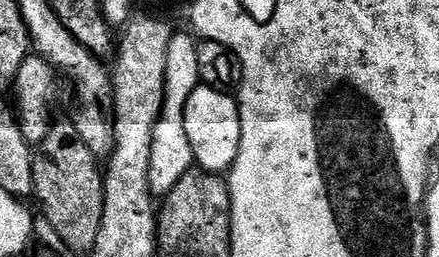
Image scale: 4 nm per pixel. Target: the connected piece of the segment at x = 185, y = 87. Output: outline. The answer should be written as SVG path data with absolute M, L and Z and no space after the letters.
M175 31L167 48L164 102L152 130L148 188L154 198L167 197L174 184L193 167L194 159L185 132L185 108L191 93L200 84L197 39L191 33Z

